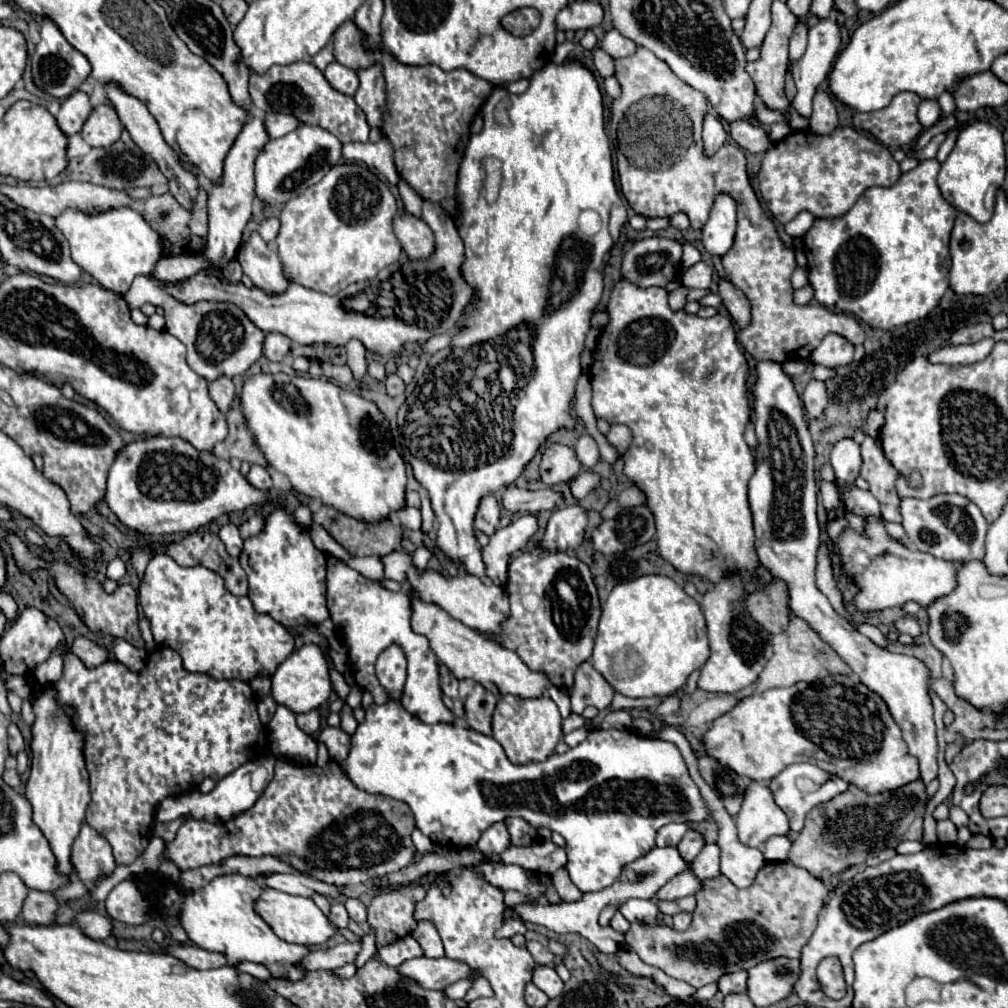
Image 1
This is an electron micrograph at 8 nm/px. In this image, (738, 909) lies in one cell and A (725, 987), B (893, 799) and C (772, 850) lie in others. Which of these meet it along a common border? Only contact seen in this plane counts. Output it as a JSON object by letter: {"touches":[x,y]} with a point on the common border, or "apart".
{"A":{"touches":[731,973]},"B":{"touches":[805,869]},"C":{"touches":[776,861]}}

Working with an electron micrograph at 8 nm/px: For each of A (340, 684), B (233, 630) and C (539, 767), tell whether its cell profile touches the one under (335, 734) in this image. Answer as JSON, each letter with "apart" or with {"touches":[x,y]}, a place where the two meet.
{"A":"apart","B":"apart","C":{"touches":[348,751]}}

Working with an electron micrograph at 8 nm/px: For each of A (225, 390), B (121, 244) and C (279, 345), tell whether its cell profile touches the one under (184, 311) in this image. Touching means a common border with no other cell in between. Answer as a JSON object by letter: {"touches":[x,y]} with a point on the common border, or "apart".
{"A":{"touches":[221,376]},"B":{"touches":[134,279]},"C":{"touches":[263,344]}}

